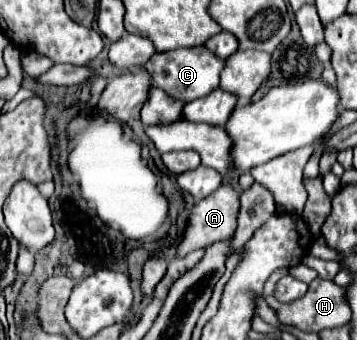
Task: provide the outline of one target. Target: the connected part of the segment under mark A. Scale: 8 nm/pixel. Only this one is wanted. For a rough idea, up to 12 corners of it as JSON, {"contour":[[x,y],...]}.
{"contour":[[227,184],[199,200],[177,258],[229,238],[239,194]]}

